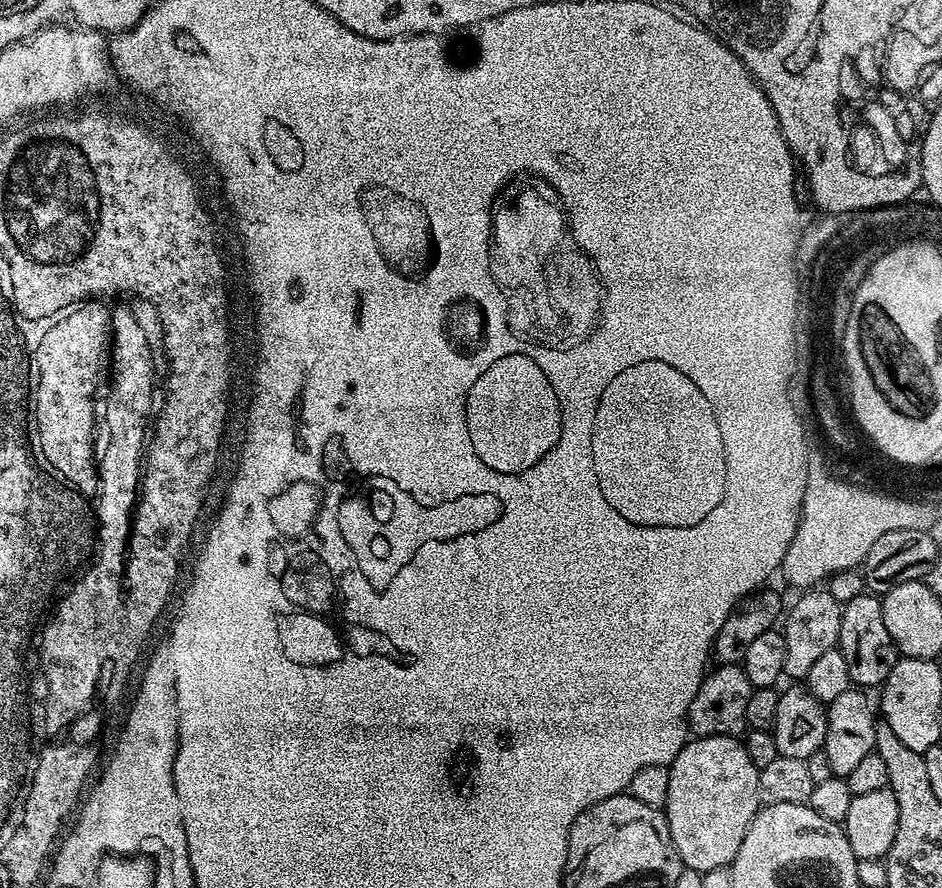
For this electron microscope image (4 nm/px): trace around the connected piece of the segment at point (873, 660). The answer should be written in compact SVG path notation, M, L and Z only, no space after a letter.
M876 594L852 596L841 607L841 630L838 649L846 660L849 678L853 685L861 684L864 688L879 689L893 670L898 653L890 634L886 630L886 622L882 618L881 597Z

